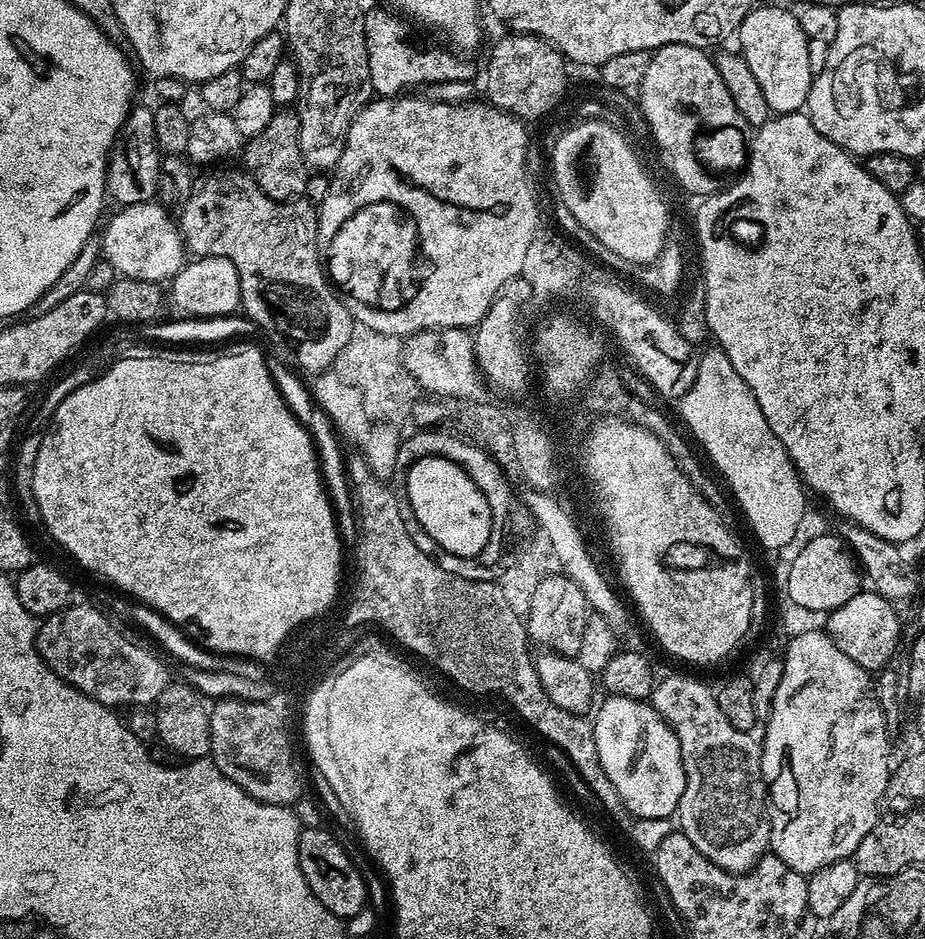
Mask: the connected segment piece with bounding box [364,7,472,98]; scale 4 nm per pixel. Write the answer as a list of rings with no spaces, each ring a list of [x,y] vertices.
[[[369,7],[364,14],[366,58],[370,66],[372,91],[377,97],[399,97],[403,88],[412,88],[415,84],[456,84],[459,80],[471,78],[472,68],[460,57],[463,55],[447,47],[416,48],[415,42],[408,40],[409,25],[399,15],[385,8]]]

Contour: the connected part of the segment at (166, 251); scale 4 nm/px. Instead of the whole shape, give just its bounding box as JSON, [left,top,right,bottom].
[102,202,186,281]

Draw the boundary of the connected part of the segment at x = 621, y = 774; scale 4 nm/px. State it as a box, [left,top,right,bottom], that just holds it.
[592,695,686,820]

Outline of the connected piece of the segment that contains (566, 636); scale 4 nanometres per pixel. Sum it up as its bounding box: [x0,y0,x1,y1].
[526,574,589,657]

